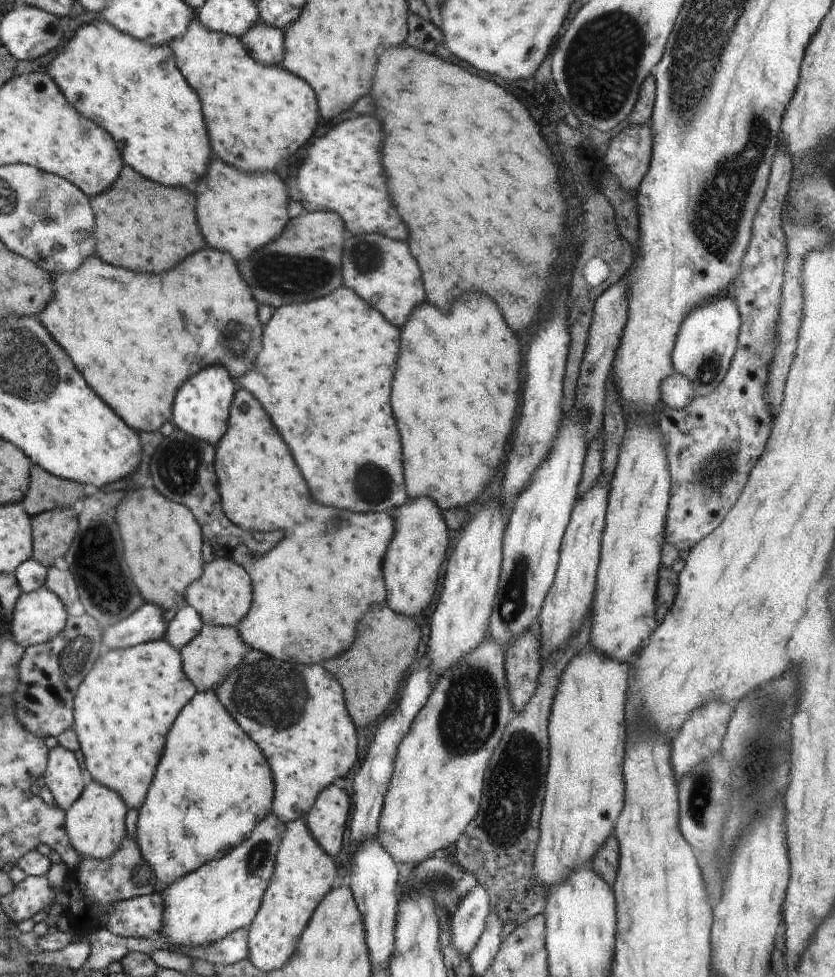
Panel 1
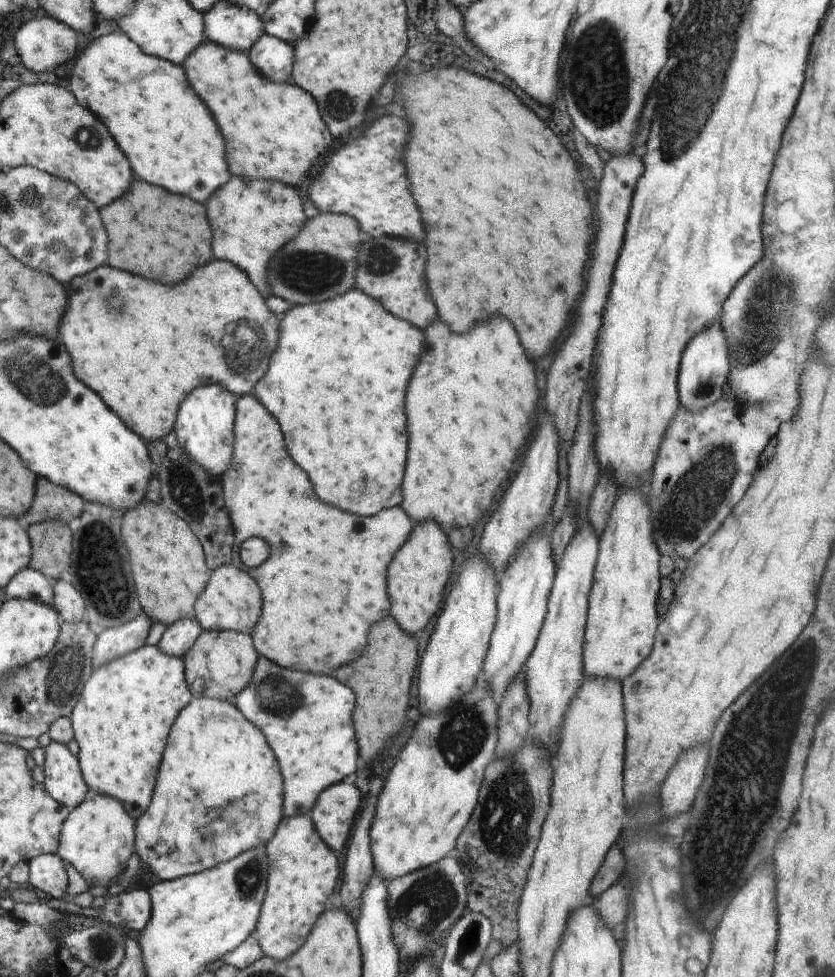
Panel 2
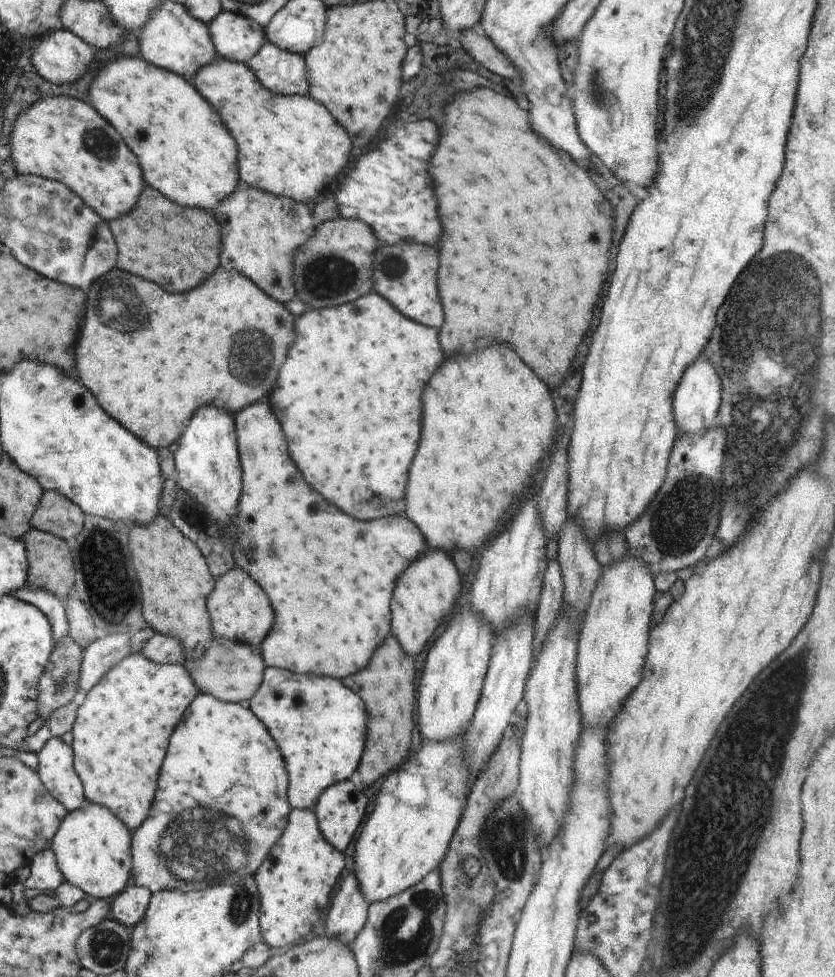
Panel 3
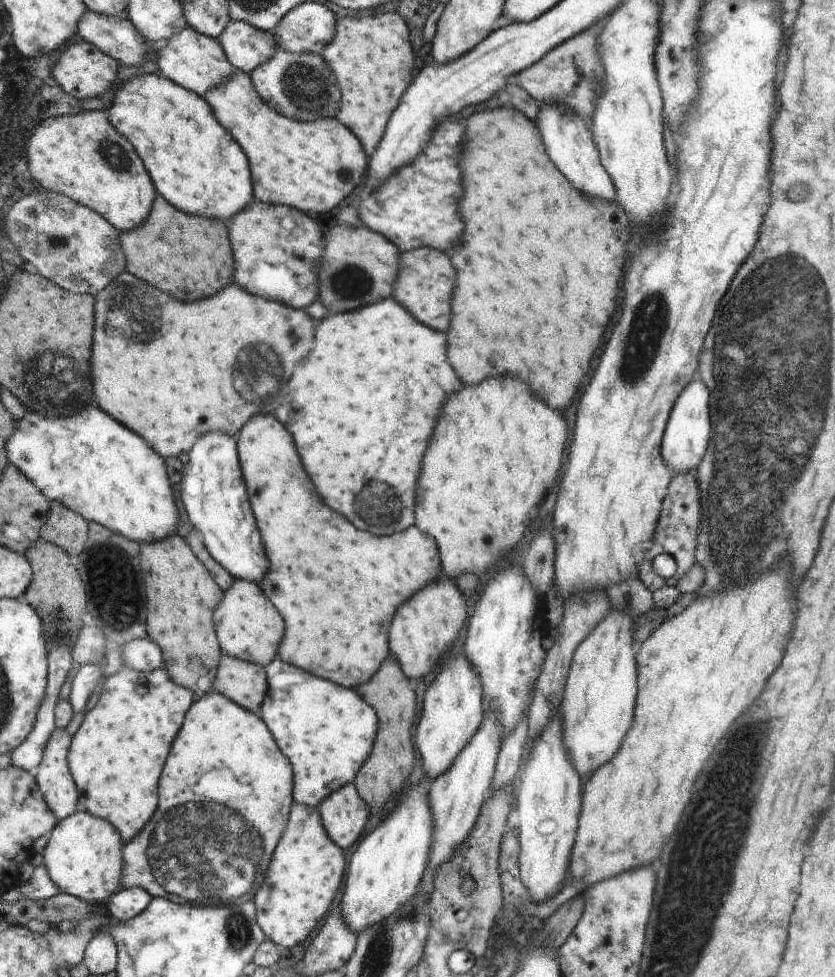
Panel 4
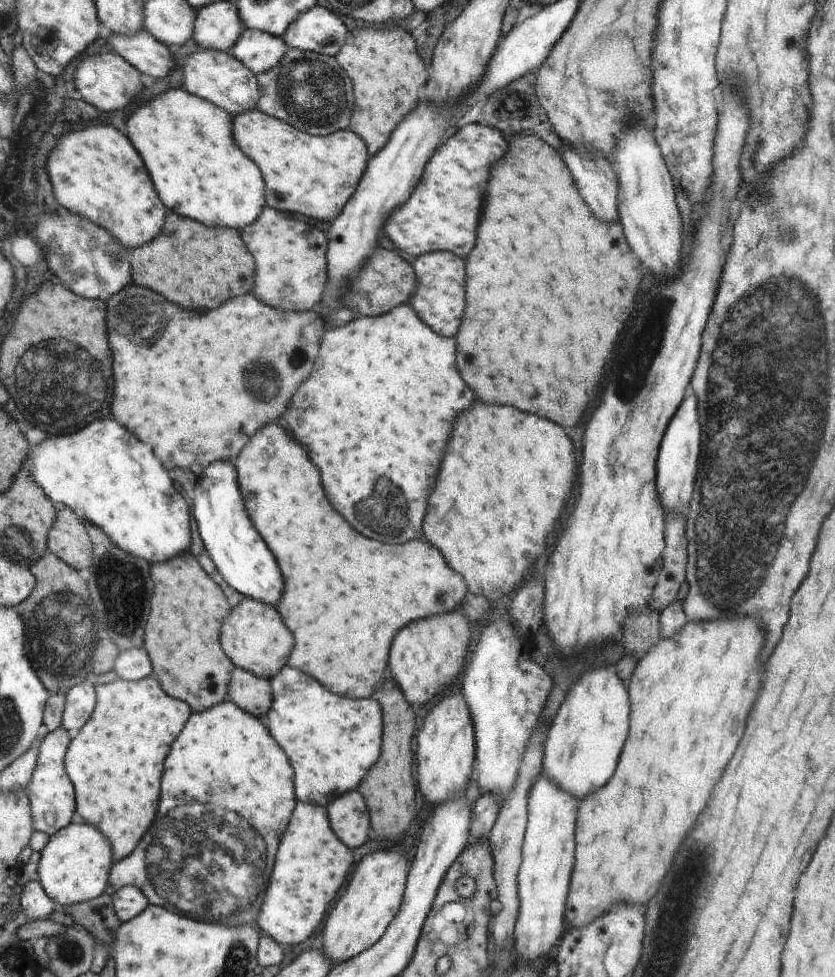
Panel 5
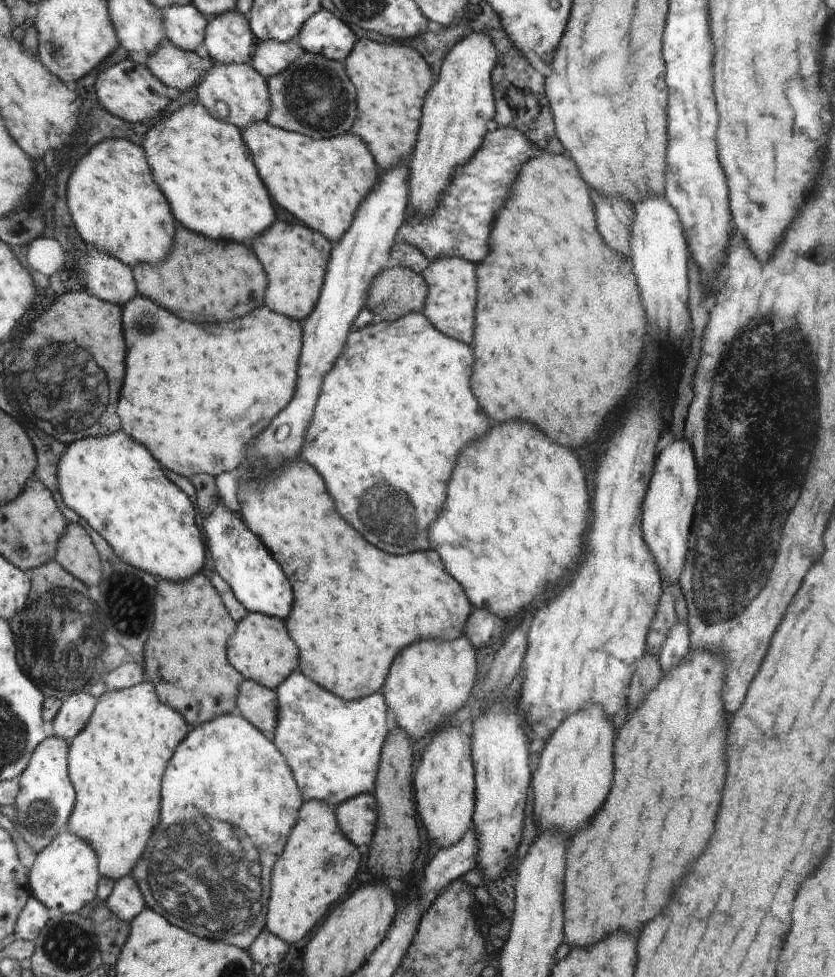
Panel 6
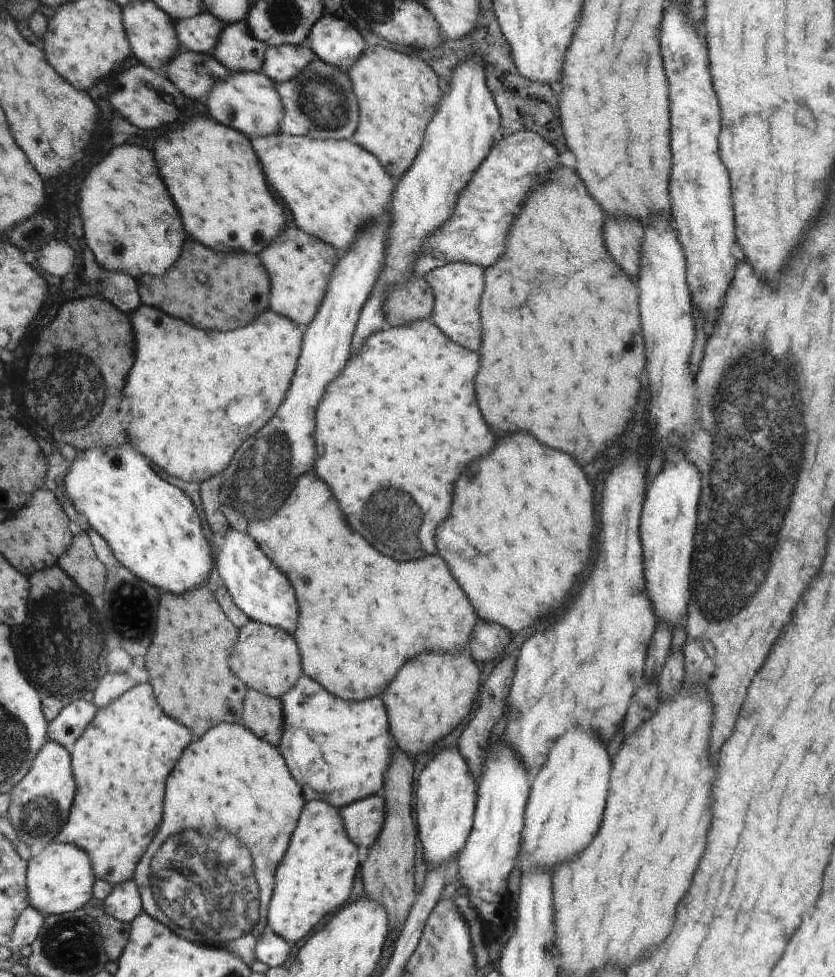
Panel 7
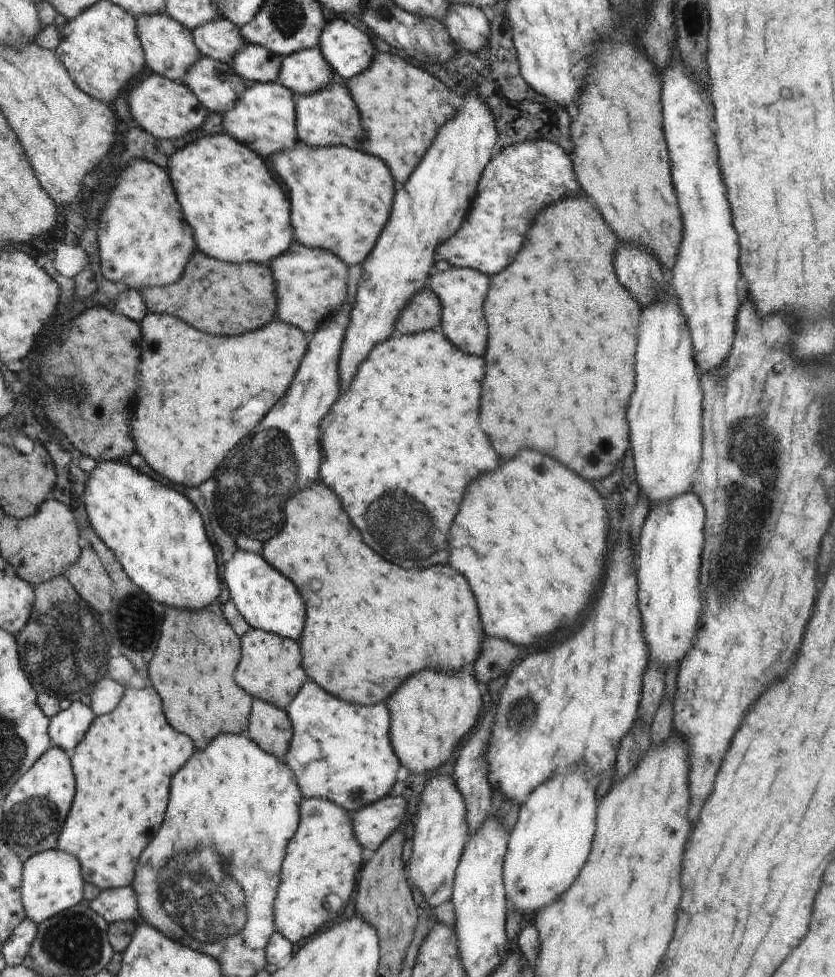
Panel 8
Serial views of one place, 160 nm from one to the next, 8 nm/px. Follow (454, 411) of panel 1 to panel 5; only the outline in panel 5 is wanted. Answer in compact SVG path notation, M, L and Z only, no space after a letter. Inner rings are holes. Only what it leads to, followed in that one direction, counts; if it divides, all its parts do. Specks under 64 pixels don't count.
M476 404L472 410L462 412L458 418L458 426L454 428L454 436L452 442L448 444L448 452L442 460L442 474L438 474L438 482L436 488L432 490L430 498L428 498L428 508L426 508L426 518L424 518L424 539L432 543L445 556L445 561L458 574L461 574L468 584L468 592L474 594L484 594L486 598L500 600L504 594L510 595L515 590L516 584L522 582L524 576L528 574L528 570L532 568L532 564L540 558L540 554L544 552L544 544L546 538L550 536L550 532L556 528L558 518L564 512L564 504L570 498L570 492L574 488L574 478L576 478L576 464L574 464L574 448L570 438L564 434L564 430L544 418L538 418L534 414L524 414L518 412L512 406L486 406L486 404Z

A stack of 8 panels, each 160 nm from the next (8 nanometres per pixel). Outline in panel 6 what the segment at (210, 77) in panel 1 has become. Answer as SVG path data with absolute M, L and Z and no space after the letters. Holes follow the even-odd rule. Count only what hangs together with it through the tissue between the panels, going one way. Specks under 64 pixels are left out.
M266 121L248 125L242 129L241 134L253 154L254 162L258 162L257 169L262 170L261 178L266 186L270 186L270 194L274 194L274 200L282 206L286 216L305 222L306 226L325 234L327 239L335 243L345 236L357 217L361 204L377 189L377 162L374 162L375 158L372 158L369 147L358 135L344 134L329 139L313 139L308 135L275 127Z

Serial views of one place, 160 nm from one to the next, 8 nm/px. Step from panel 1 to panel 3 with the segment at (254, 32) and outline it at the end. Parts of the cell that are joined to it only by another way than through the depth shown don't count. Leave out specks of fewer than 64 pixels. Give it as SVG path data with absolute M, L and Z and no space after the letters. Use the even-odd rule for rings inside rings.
M267 40L247 66L274 94L310 97L309 90L312 83L303 55L282 50Z

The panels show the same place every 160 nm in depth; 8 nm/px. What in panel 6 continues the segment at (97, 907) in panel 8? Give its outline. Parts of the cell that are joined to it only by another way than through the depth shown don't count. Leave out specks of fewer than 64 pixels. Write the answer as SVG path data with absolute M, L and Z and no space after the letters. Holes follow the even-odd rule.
M132 873L115 881L106 904L114 916L129 923L144 910L145 900Z

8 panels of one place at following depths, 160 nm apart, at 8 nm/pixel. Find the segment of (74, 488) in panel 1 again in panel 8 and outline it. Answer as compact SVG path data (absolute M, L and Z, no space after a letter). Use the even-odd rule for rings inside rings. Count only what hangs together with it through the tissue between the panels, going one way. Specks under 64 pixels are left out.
M84 544L82 557L78 558L78 562L74 562L74 565L70 566L63 576L73 584L77 594L85 599L94 610L98 610L99 614L112 609L113 582L100 556L92 546Z

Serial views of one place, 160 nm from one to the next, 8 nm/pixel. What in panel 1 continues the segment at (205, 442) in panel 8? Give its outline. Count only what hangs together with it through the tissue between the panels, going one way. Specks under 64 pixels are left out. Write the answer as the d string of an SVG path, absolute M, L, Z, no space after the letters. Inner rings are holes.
M212 248L200 250L194 258L186 258L182 266L158 276L116 268L102 262L100 257L89 258L74 272L55 271L51 274L54 302L50 302L38 318L42 318L42 322L46 322L46 330L50 330L50 334L70 350L70 358L74 358L78 370L86 374L85 381L90 382L106 402L110 402L110 407L126 424L138 433L158 431L165 422L172 420L173 404L181 386L199 370L216 364L228 368L234 378L240 378L253 369L256 356L262 350L264 325L253 291L249 283L242 280L238 270L240 268L236 268L230 254ZM140 292L148 292L148 296L136 296ZM136 324L142 326L136 328Z

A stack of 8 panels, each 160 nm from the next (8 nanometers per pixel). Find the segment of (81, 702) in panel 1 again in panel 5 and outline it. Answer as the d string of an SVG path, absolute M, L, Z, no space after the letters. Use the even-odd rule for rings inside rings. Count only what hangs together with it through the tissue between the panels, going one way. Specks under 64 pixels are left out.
M152 676L139 681L119 678L107 685L95 684L94 687L97 704L90 720L80 728L65 754L65 769L75 790L75 811L85 823L96 827L111 842L113 862L116 864L129 857L144 834L152 828L160 800L160 776L165 758L192 710L187 702L175 699L162 690L160 683Z

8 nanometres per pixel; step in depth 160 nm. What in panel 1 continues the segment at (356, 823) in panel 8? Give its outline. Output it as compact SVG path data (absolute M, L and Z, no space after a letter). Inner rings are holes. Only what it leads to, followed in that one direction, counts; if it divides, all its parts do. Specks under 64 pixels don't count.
M334 785L321 790L316 804L304 818L313 837L331 857L342 850L348 814L350 814L348 794L344 789Z

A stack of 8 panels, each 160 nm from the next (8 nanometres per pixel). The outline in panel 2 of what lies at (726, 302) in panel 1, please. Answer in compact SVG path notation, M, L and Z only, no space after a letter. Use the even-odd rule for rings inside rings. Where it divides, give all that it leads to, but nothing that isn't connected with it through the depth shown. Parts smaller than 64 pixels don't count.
M716 321L694 336L684 350L678 375L679 401L689 411L699 411L713 405L725 392L730 363L728 345L721 322Z

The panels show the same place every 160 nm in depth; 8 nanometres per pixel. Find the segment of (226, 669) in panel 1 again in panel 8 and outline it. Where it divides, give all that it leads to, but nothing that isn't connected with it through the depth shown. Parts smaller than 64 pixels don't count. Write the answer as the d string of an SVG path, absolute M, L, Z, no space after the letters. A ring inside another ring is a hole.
M254 700L249 716L249 738L264 751L283 759L293 741L293 724L288 712L273 703Z

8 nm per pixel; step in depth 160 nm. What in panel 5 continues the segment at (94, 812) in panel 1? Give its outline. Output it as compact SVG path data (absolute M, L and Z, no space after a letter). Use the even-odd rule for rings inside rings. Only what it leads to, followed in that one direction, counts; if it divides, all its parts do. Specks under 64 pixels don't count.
M85 822L70 823L49 836L41 851L37 879L56 906L68 907L100 897L109 884L113 865L111 842L96 827Z

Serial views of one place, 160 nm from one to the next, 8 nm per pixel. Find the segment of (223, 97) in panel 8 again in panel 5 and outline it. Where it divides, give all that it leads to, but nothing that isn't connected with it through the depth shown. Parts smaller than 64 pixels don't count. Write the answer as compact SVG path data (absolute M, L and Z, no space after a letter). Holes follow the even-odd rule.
M146 30L131 37L112 33L107 39L112 52L118 53L142 74L158 79L173 71L174 53Z

